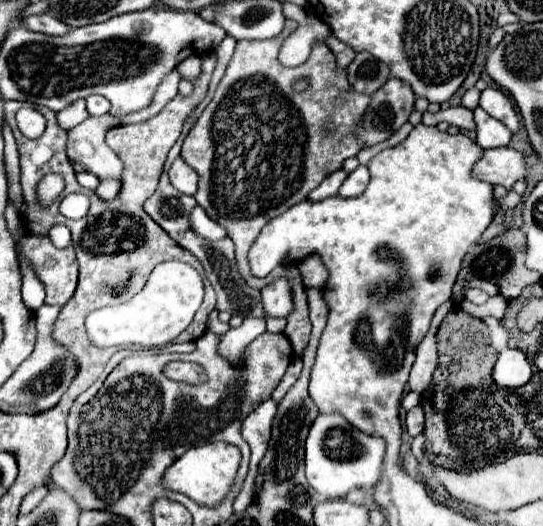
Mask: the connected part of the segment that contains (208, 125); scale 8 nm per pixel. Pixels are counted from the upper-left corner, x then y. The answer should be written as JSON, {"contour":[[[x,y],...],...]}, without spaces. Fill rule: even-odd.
{"contour":[[[286,20],[284,30],[276,38],[236,42],[234,56],[212,102],[182,144],[182,158],[200,174],[198,192],[194,194],[198,206],[202,206],[212,220],[222,223],[234,240],[238,272],[246,284],[260,290],[274,276],[288,276],[294,282],[294,312],[288,316],[284,334],[294,346],[296,356],[300,356],[312,328],[302,274],[296,266],[288,266],[266,278],[254,278],[248,270],[246,254],[254,238],[266,226],[266,212],[270,222],[294,204],[306,200],[328,172],[340,170],[346,158],[358,154],[362,144],[354,130],[370,96],[352,90],[346,72],[336,70],[334,54],[324,42],[312,46],[312,54],[304,64],[296,68],[282,66],[278,62],[280,44],[296,28],[298,24],[294,20]],[[300,78],[308,80],[308,88],[296,92],[292,86]]]}

